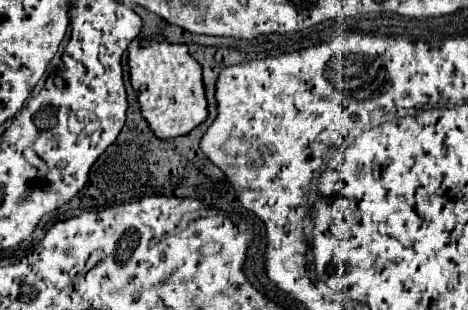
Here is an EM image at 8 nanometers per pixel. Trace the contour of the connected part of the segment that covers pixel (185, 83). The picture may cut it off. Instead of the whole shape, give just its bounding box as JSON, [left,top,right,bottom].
[127,43,207,139]

